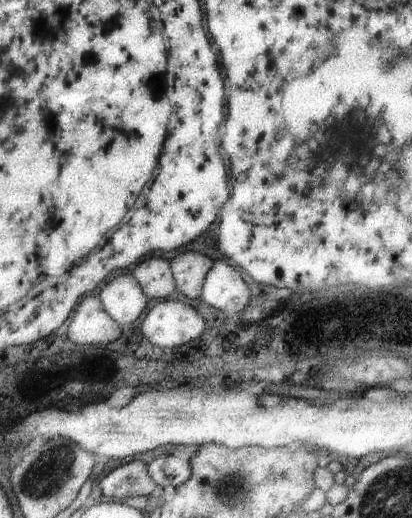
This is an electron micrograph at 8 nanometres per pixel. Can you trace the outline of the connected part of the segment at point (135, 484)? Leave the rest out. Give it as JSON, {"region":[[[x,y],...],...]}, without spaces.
{"region":[[[141,460],[121,465],[110,472],[99,484],[101,491],[108,497],[128,499],[132,496],[146,496],[156,489],[158,483],[148,471],[148,466]]]}

